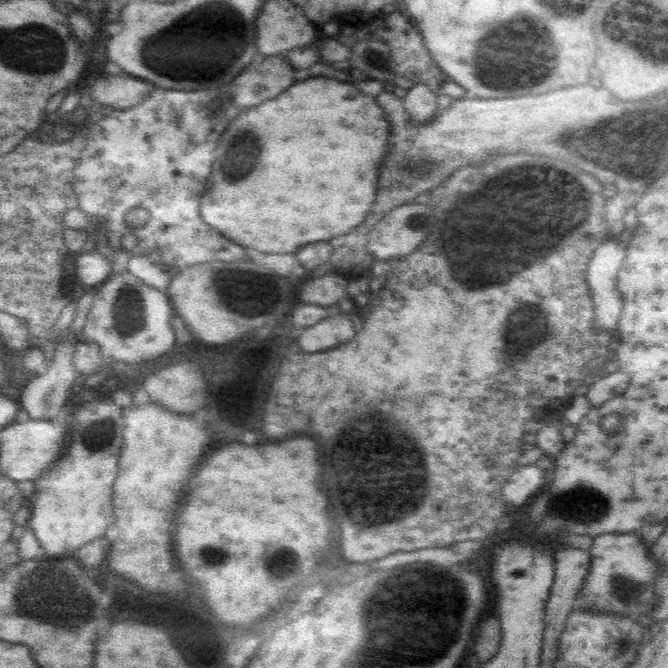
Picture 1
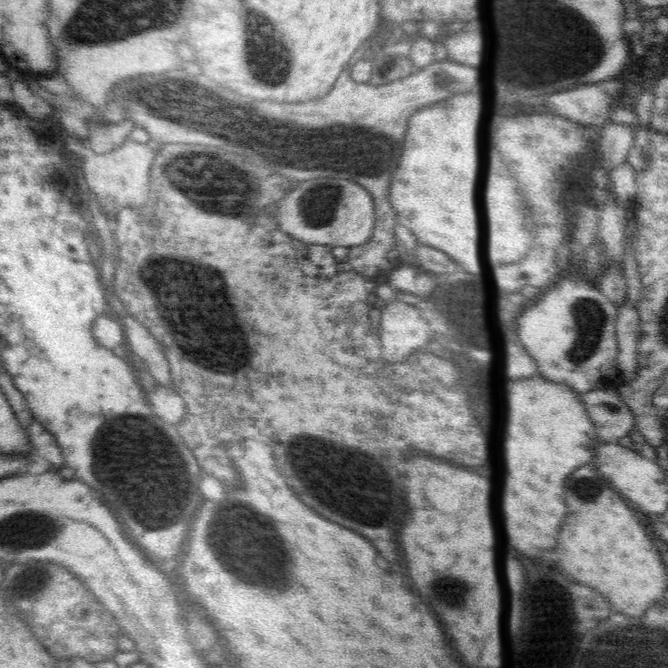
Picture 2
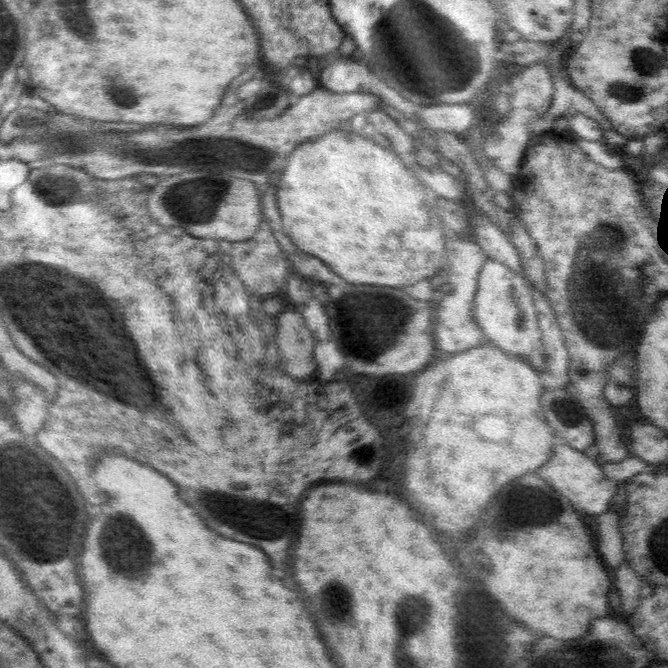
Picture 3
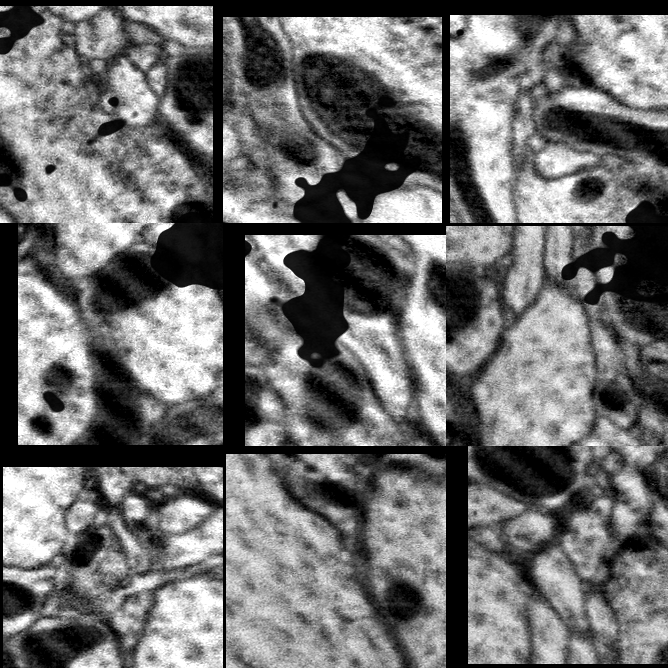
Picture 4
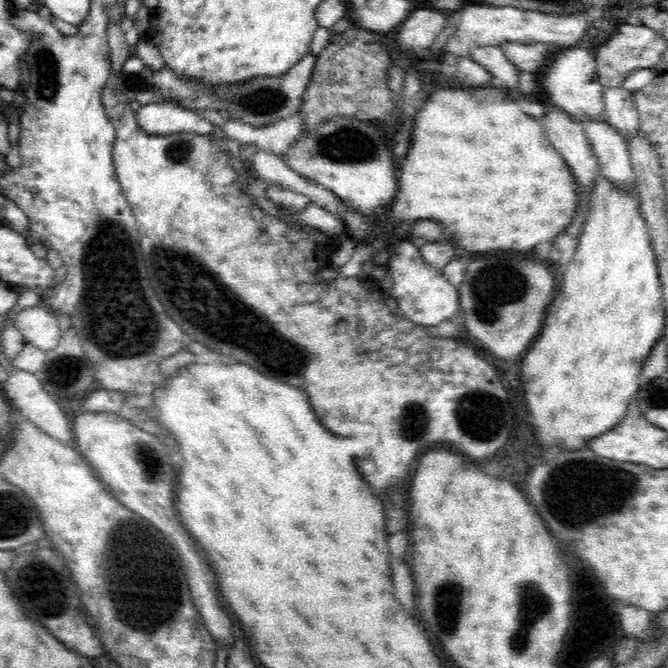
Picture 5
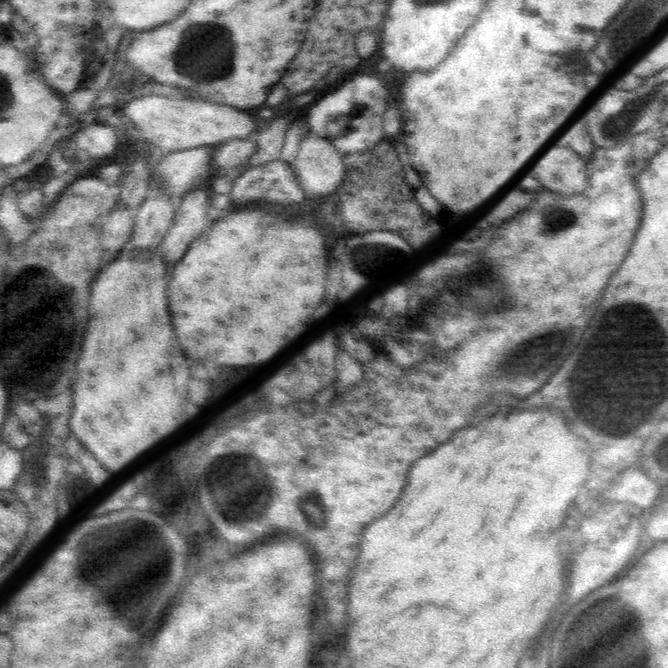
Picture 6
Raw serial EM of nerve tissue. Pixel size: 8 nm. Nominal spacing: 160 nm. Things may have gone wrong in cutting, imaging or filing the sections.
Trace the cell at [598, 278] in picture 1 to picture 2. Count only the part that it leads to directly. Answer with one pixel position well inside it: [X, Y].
[121, 180]

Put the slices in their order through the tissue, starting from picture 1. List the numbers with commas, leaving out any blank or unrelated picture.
1, 2, 3, 4, 5, 6

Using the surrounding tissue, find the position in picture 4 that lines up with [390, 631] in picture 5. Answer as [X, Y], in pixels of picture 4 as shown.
[348, 651]

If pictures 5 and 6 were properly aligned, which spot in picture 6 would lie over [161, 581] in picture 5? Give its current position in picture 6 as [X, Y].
[582, 660]

